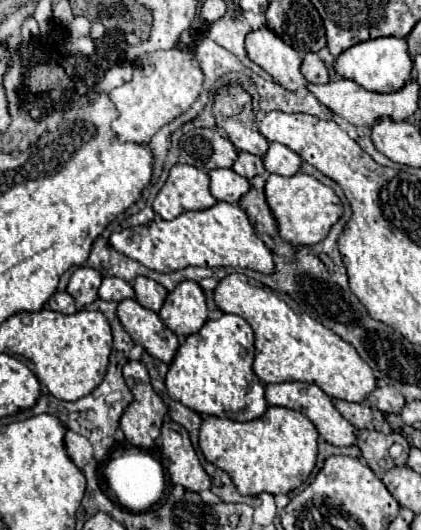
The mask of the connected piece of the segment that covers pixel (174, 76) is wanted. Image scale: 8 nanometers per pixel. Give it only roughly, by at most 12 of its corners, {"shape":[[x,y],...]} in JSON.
{"shape":[[155,50],[111,90],[123,142],[149,142],[203,92],[193,52]]}

